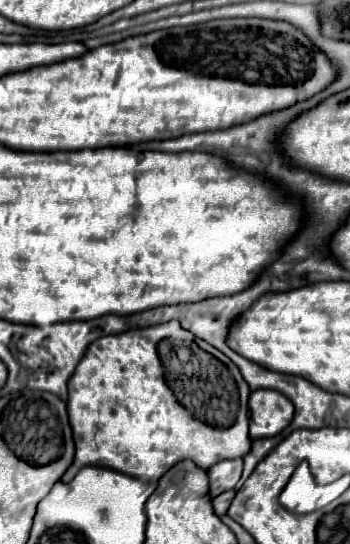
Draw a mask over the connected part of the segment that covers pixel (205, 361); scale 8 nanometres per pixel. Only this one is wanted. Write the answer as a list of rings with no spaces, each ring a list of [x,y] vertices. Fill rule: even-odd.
[[[168,321],[162,325],[100,337],[92,343],[92,349],[86,349],[86,355],[68,381],[68,417],[72,433],[78,437],[76,457],[62,475],[62,483],[68,483],[86,465],[108,467],[130,477],[138,477],[140,481],[152,483],[158,481],[172,465],[184,459],[194,461],[202,469],[210,469],[218,461],[242,457],[250,451],[250,387],[242,379],[238,367],[224,353],[218,353],[212,347],[210,351],[202,349],[196,337],[194,341],[190,341],[190,335],[192,333],[182,329],[178,321]],[[160,341],[162,353],[158,353],[156,349]],[[238,394],[238,403],[230,401],[230,397],[234,399],[234,395]]]

